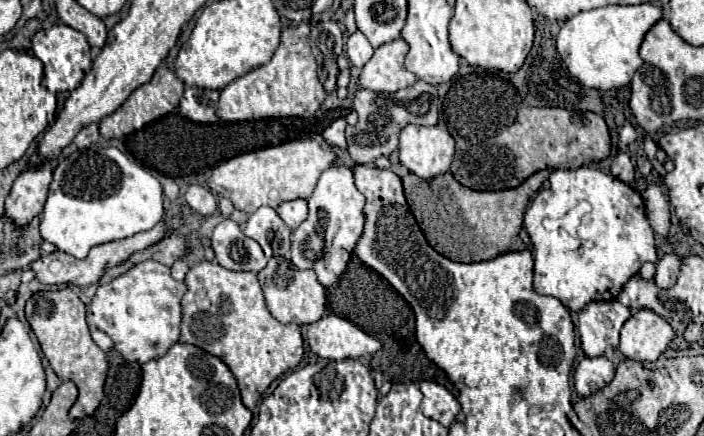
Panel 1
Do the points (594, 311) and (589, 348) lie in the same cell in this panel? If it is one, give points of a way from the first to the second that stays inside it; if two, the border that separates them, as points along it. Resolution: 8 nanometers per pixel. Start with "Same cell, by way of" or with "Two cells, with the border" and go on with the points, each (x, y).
Same cell, by way of (594, 324), (600, 339)

